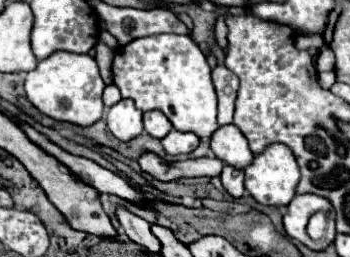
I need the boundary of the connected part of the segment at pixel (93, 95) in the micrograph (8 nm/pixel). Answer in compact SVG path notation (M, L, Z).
M57 50L51 56L39 60L37 68L31 70L25 80L27 98L39 112L77 126L89 126L101 118L103 88L105 82L99 74L95 58L91 58L89 54L75 54L67 50Z

